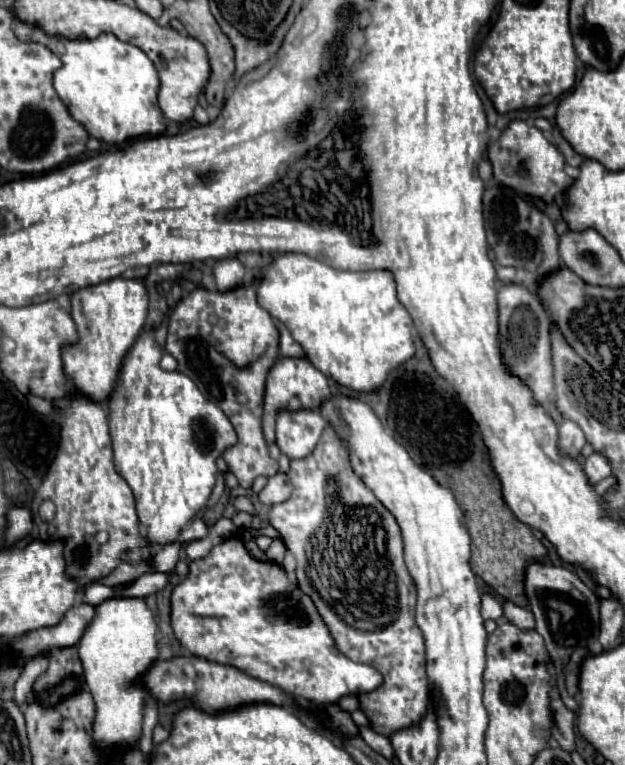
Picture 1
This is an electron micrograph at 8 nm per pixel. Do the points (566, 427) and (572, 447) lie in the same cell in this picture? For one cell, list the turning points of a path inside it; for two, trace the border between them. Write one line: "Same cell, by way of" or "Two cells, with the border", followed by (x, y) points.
Same cell, by way of (571, 447)

